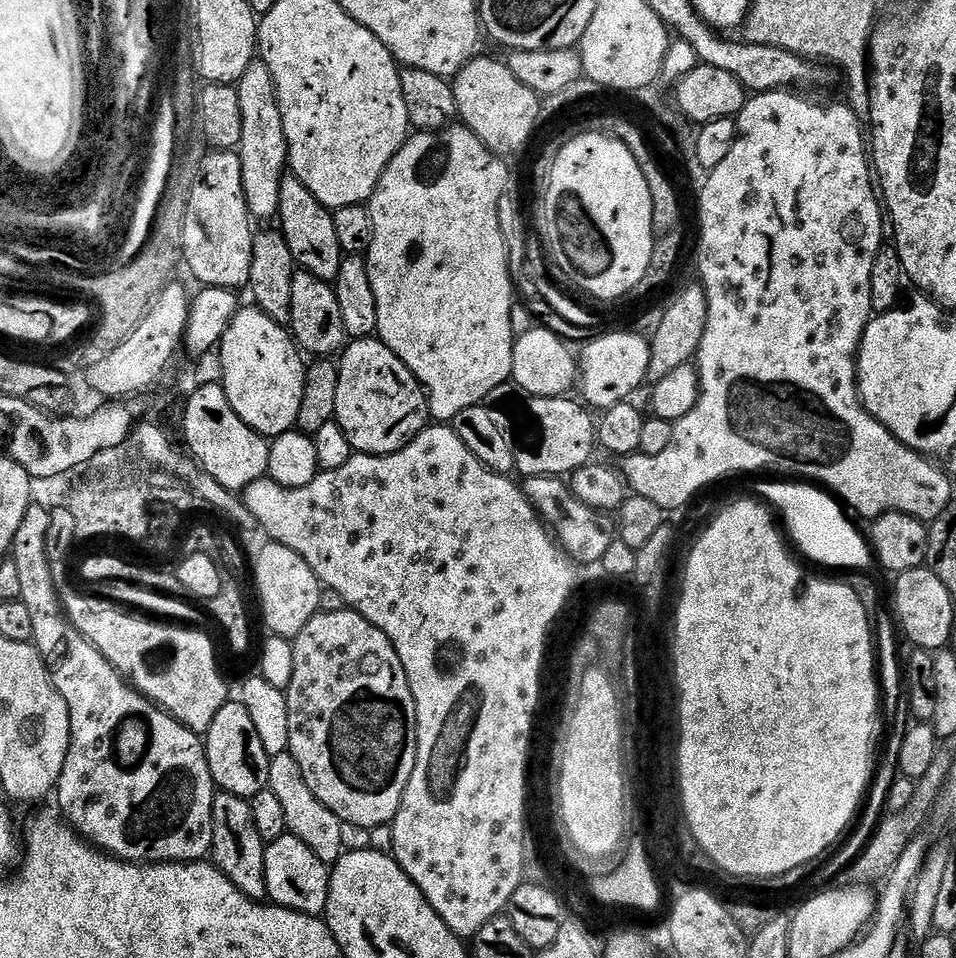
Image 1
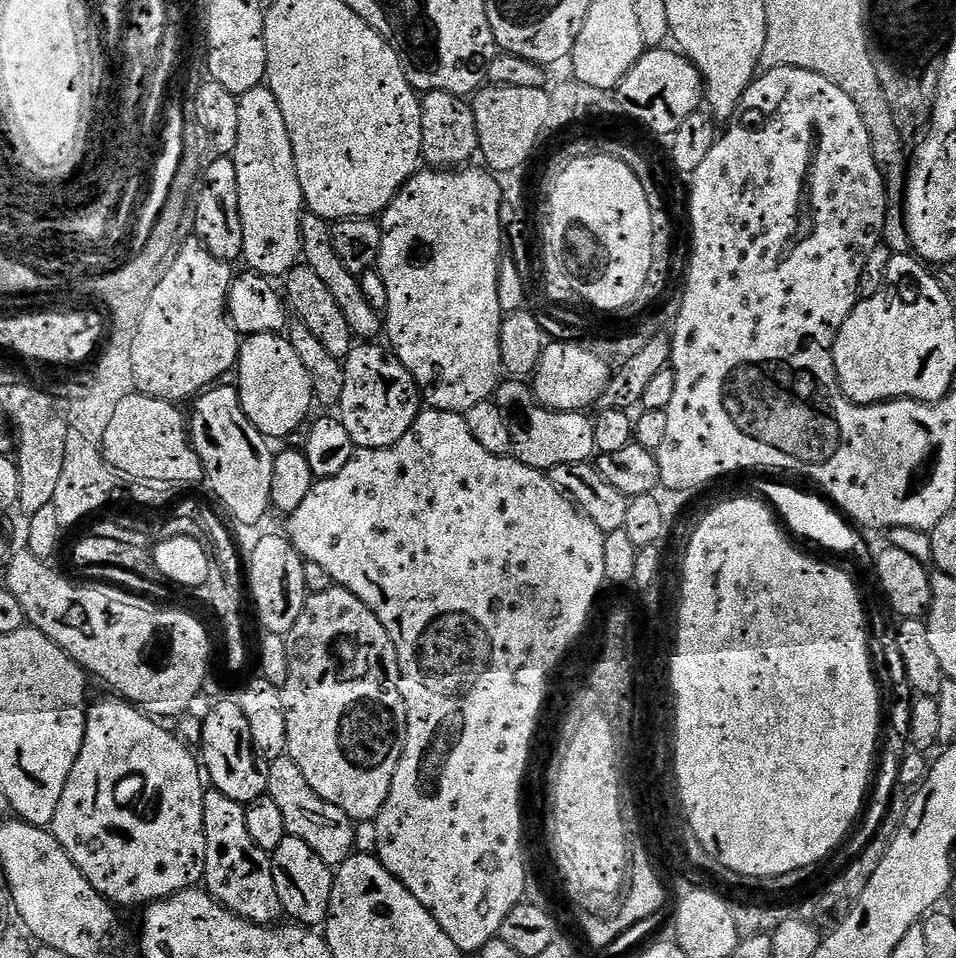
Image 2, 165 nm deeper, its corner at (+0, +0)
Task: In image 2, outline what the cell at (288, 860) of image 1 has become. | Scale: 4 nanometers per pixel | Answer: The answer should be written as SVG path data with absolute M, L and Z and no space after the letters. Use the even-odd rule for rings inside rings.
M287 836L282 838L278 850L274 850L272 857L272 873L274 874L274 890L278 890L280 907L283 915L293 916L295 923L300 926L320 926L327 921L332 897L333 869L302 838Z

